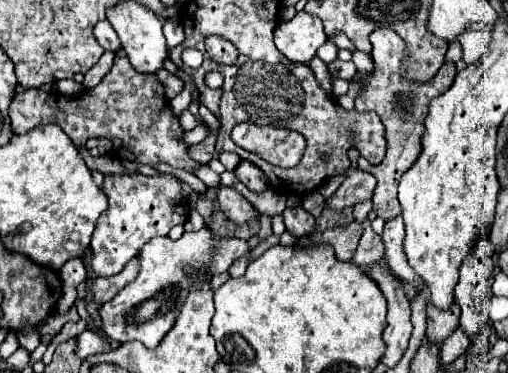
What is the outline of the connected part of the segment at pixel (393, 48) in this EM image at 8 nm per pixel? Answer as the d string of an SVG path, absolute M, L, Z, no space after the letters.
M376 28L370 34L372 42L372 58L374 58L374 70L364 78L364 86L356 98L356 110L374 110L382 124L386 126L388 136L388 152L382 160L382 164L372 166L372 176L378 180L376 192L374 192L374 212L384 218L392 220L400 214L398 204L398 182L400 176L406 172L412 162L416 162L416 156L420 156L420 138L424 136L424 120L428 116L428 104L436 96L444 94L456 76L454 62L444 62L442 68L436 72L436 76L428 82L414 82L402 78L402 60L406 56L406 44L392 32L390 28Z

